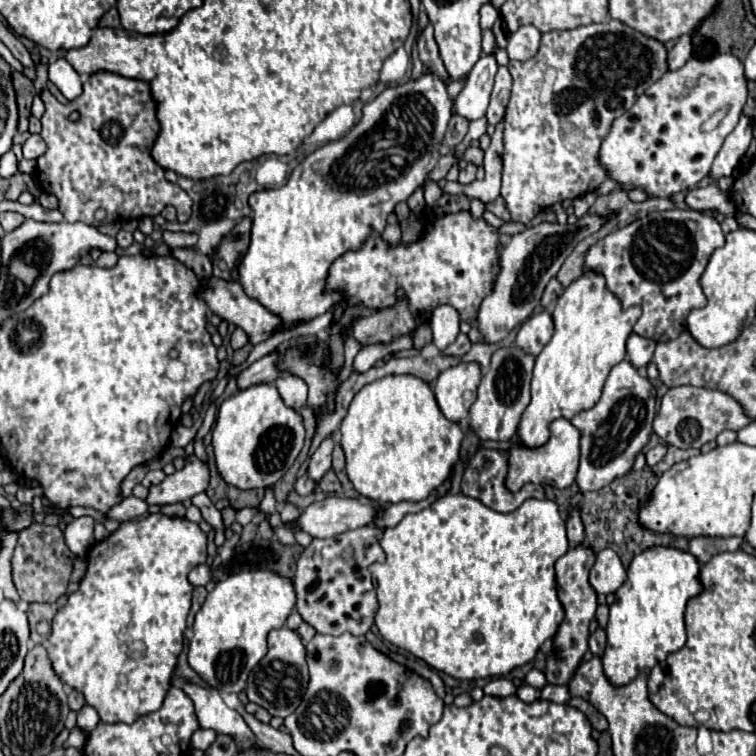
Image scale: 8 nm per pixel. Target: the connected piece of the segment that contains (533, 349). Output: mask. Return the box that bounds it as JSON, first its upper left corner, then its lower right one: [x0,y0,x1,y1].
[515,310,553,356]

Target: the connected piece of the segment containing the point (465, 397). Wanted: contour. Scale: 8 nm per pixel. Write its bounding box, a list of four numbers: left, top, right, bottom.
[433,362,481,424]

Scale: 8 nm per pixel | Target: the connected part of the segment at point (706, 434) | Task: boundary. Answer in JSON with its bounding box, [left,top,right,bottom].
[653,386,753,448]

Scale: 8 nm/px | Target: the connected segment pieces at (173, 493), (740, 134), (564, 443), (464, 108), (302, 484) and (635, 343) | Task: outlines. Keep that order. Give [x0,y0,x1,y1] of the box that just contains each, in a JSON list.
[[149,454,209,504],[711,116,753,178],[507,418,579,492],[455,54,497,120],[295,476,315,496],[627,334,655,368]]

